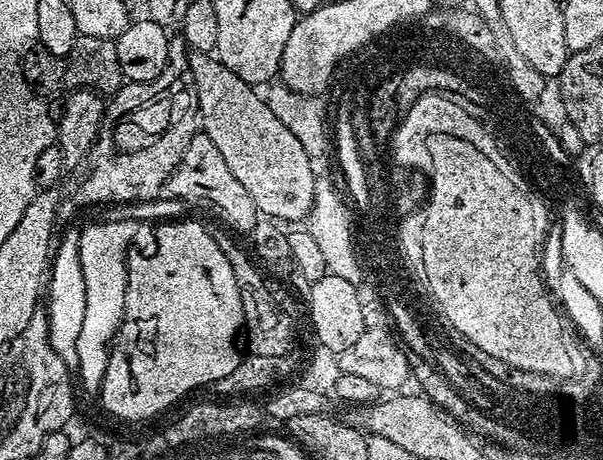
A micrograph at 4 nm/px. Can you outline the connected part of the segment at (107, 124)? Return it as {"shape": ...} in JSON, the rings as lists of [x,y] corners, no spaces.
{"shape":[[[174,34],[170,36],[170,42],[168,46],[168,62],[165,64],[164,70],[161,71],[156,78],[151,82],[136,82],[131,84],[129,82],[123,83],[120,91],[114,93],[109,97],[108,103],[105,105],[102,117],[102,124],[98,129],[97,138],[94,140],[92,147],[86,152],[86,156],[83,160],[79,161],[65,177],[61,189],[60,197],[58,201],[58,218],[65,222],[71,221],[70,219],[74,214],[78,213],[84,208],[90,206],[96,206],[98,204],[126,204],[128,202],[146,202],[156,197],[159,192],[165,189],[166,181],[169,180],[171,174],[174,172],[176,166],[179,165],[180,158],[183,156],[184,151],[188,148],[188,143],[191,142],[192,137],[198,131],[199,119],[198,119],[198,100],[197,100],[197,88],[192,74],[192,70],[189,64],[189,48],[186,47],[186,40],[180,34]]]}

